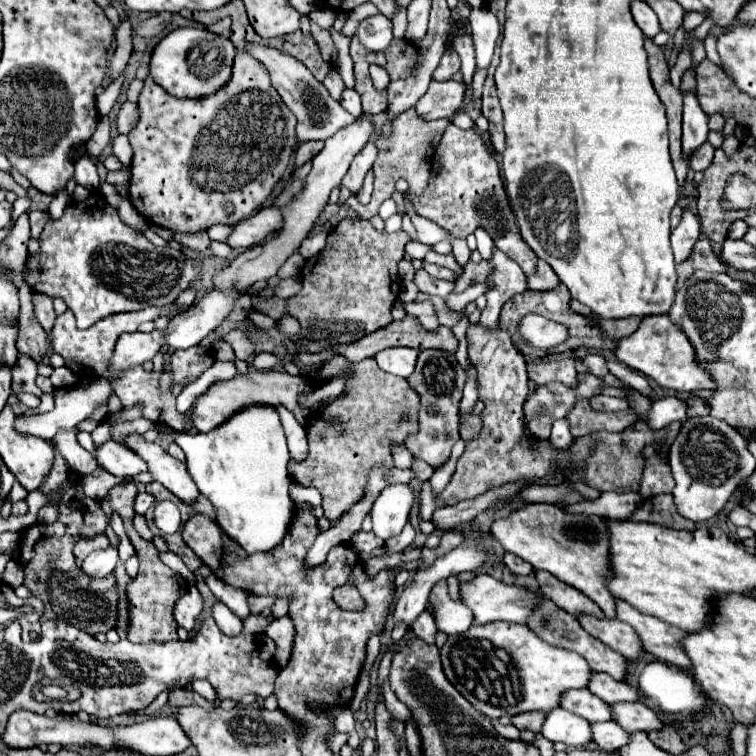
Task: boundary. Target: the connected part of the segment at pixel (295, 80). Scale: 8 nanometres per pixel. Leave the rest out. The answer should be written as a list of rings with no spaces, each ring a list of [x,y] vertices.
[[[249,45],[249,53],[267,67],[267,71],[271,73],[273,87],[277,89],[277,93],[281,95],[285,105],[295,113],[299,143],[325,141],[327,137],[335,135],[341,127],[353,123],[355,117],[349,111],[345,111],[341,107],[341,103],[331,99],[331,95],[327,93],[323,83],[319,83],[301,61],[297,61],[295,57],[283,55],[281,51],[273,49],[273,47],[267,47],[267,45]]]

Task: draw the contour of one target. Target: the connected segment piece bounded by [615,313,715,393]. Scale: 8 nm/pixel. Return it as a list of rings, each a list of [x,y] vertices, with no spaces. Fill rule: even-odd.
[[[667,313],[657,317],[645,317],[641,323],[641,329],[637,329],[631,337],[625,337],[619,341],[619,347],[615,351],[617,361],[625,363],[627,367],[651,377],[661,387],[669,387],[675,391],[697,391],[697,389],[715,389],[713,377],[705,371],[705,367],[699,367],[695,349],[683,329],[675,325]]]

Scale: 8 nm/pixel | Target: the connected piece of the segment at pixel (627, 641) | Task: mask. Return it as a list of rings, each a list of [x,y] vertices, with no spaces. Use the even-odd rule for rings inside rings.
[[[581,615],[579,623],[587,633],[591,633],[595,639],[603,641],[613,651],[621,653],[629,661],[639,661],[641,655],[645,653],[643,643],[641,643],[639,635],[635,633],[635,629],[631,625],[619,621],[619,619],[603,619],[603,621],[599,621],[599,619]]]

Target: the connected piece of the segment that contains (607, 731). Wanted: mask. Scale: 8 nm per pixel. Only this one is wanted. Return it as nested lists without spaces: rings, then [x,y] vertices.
[[[615,721],[595,723],[591,725],[591,731],[593,731],[593,741],[603,751],[619,751],[625,743],[629,743],[629,733],[621,729]]]

